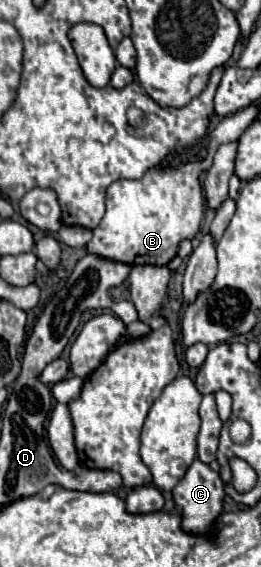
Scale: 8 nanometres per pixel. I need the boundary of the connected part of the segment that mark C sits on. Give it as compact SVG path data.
M198 457L194 459L194 463L188 467L186 475L178 481L178 485L174 487L174 501L176 507L182 507L182 529L188 533L210 533L212 529L212 521L220 515L222 511L222 499L224 499L224 485L222 479L216 471L210 469L210 465L204 465Z

